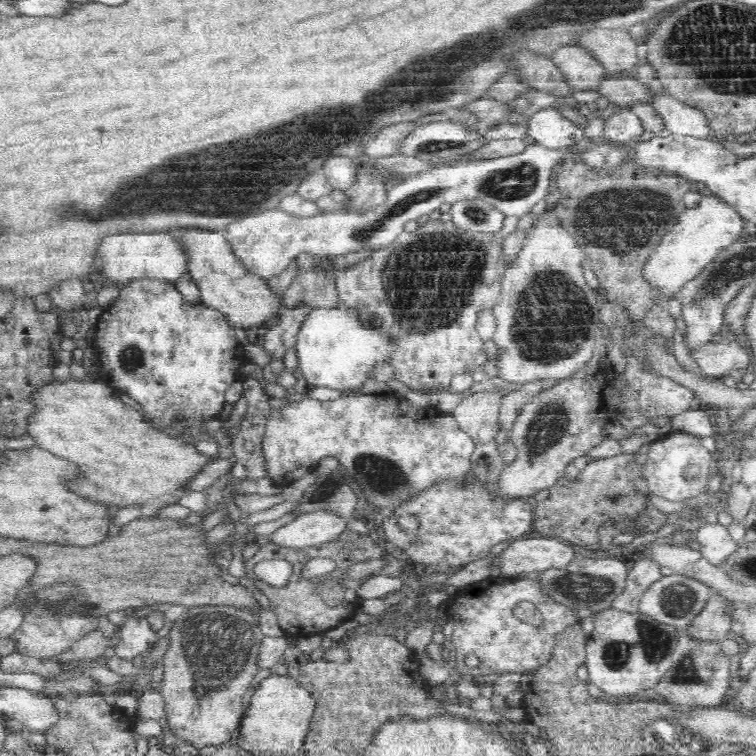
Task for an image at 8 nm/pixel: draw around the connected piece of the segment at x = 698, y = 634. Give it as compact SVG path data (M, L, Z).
M720 596L712 597L704 608L690 620L688 627L684 628L686 637L696 641L720 642L730 632L730 621L726 613L722 613L724 600Z

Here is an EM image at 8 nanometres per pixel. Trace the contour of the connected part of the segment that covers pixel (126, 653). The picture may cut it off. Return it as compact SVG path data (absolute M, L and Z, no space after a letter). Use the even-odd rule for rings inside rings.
M138 614L127 617L119 628L120 643L114 647L115 654L120 658L134 658L147 652L153 643L157 642L157 635L150 630L147 616Z

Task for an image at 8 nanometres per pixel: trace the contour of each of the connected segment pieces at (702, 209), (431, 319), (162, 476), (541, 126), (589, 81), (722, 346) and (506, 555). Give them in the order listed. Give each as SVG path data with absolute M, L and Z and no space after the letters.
M718 195L701 196L697 206L685 208L677 223L662 238L646 263L646 279L661 288L664 299L676 295L682 286L700 274L722 252L744 235L744 220Z
M429 220L425 224L421 224L414 232L405 232L401 234L385 248L372 252L371 256L359 264L353 265L346 269L336 270L333 277L337 289L340 303L345 306L360 307L365 311L366 320L380 320L382 330L388 331L394 340L398 340L398 354L394 357L391 365L396 369L396 379L409 385L414 391L434 391L446 386L455 374L466 373L472 370L472 363L480 354L484 341L476 334L477 322L480 320L484 310L490 310L496 306L498 298L500 298L500 290L502 290L502 276L504 276L504 266L510 266L515 261L514 256L510 252L504 250L506 239L501 232L490 231L483 234L481 231L466 230L466 228L458 227L458 224L450 220L442 222L439 220Z
M72 378L61 382L54 382L52 385L45 386L41 392L36 394L36 399L41 403L41 409L37 410L36 416L32 416L29 422L29 434L35 440L35 446L40 449L49 450L52 454L58 455L62 458L67 458L82 467L82 470L85 470L85 474L88 481L78 481L76 484L72 484L71 487L74 492L88 500L94 504L104 505L104 507L108 508L113 514L117 510L122 510L128 507L136 507L138 509L138 516L140 518L154 516L154 514L158 514L162 508L166 508L166 506L172 506L172 504L178 504L180 499L186 494L190 493L193 490L193 482L196 481L198 474L202 472L202 469L205 468L206 465L210 464L212 460L215 460L212 456L207 456L206 454L202 454L196 449L194 444L190 444L190 442L186 442L186 440L180 440L180 438L174 438L174 436L168 436L166 432L162 432L162 430L158 430L158 428L154 428L157 426L155 424L150 424L150 422L142 422L142 416L140 413L136 413L136 411L132 411L132 409L128 409L124 403L120 403L116 397L111 395L114 390L108 384L108 381L104 378L100 380L84 380L84 381L76 381Z
M553 106L537 108L528 125L530 141L549 149L571 146L585 138L584 126L568 120Z
M570 45L556 51L552 56L574 90L598 90L601 82L611 75L603 62L589 47Z
M742 332L736 336L734 342L724 340L720 344L711 343L706 348L700 348L693 359L707 378L721 378L729 372L739 374L754 367L755 356L750 343L747 333Z
M538 534L528 539L513 540L500 556L500 576L513 578L519 573L564 568L574 560L574 546L559 537Z

